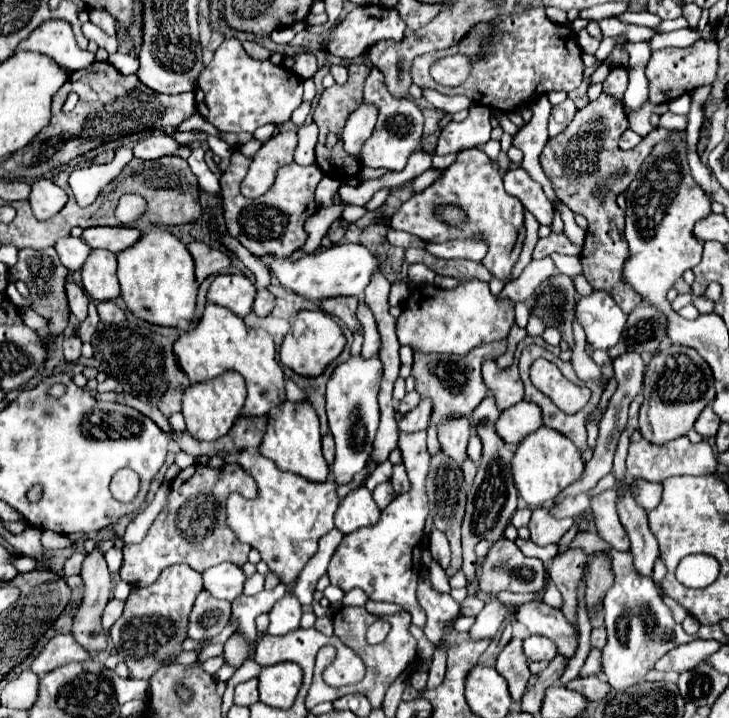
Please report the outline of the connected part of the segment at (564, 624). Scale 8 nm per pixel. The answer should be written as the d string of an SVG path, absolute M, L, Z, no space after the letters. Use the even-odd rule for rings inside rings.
M537 602L537 604L521 606L515 618L521 624L525 624L529 632L551 638L557 644L559 654L565 656L567 660L575 656L577 646L579 646L577 628L571 626L559 610L549 608L545 602Z

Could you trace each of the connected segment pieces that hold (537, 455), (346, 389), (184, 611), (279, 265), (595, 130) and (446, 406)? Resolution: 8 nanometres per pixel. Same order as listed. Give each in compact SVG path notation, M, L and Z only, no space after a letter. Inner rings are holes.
M541 426L539 430L531 432L517 448L513 456L513 480L519 490L519 496L527 502L527 506L537 508L545 504L553 504L557 494L577 482L583 476L585 460L575 444L571 444L569 438L559 434L557 430L551 430L547 426Z
M351 356L345 364L339 364L333 376L327 382L327 418L329 430L335 438L335 460L331 472L337 486L349 484L357 472L367 464L367 458L373 452L373 440L379 426L379 382L383 376L383 364L375 356L365 360L361 356Z
M175 564L163 570L155 584L137 588L129 598L123 616L109 630L113 644L119 644L121 656L131 670L133 678L149 680L161 666L163 658L181 650L181 642L187 638L187 620L197 594L203 590L201 574L187 564Z
M349 242L335 244L323 252L309 254L299 262L291 262L289 258L275 260L271 256L263 256L261 260L265 262L267 268L271 268L271 272L279 278L279 282L285 288L293 290L295 294L311 302L335 296L361 296L371 280L371 272L379 268L379 260L363 244L349 244Z
M601 94L595 102L587 104L585 108L581 108L573 122L565 128L563 134L551 138L541 154L541 166L543 172L551 178L553 182L553 190L557 192L559 200L575 214L581 214L587 218L589 228L587 228L587 236L585 236L585 244L583 244L583 252L581 252L581 264L583 264L583 274L587 278L587 282L595 288L595 290L607 290L615 302L619 304L619 308L623 312L631 312L641 304L639 294L635 294L623 280L621 280L621 272L623 272L623 264L627 260L629 248L627 248L627 240L623 236L623 228L625 228L625 212L617 206L615 198L627 190L627 186L633 182L633 178L637 176L641 164L651 154L653 146L667 140L667 136L679 134L681 138L685 138L685 132L677 130L677 132L651 132L649 136L643 138L643 142L639 144L639 148L633 150L622 150L619 148L619 136L629 128L627 116L623 112L621 102L617 102L615 98ZM627 168L627 176L619 178L615 182L609 182L605 186L605 190L601 194L595 194L593 188L603 182L611 172Z
M505 340L481 344L473 348L467 356L447 356L447 354L423 354L415 352L413 362L413 378L415 378L415 390L421 394L421 398L433 400L433 416L431 422L441 424L443 418L453 414L469 416L479 402L487 396L489 388L483 382L481 366L485 360L495 360L501 354L505 354Z

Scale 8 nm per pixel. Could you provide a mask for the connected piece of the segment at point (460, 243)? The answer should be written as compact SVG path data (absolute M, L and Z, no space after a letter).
M465 238L465 240L447 240L441 244L427 244L425 250L443 260L465 258L465 260L481 262L487 252L487 246L485 246L485 242L479 242L479 240L473 242L473 238Z

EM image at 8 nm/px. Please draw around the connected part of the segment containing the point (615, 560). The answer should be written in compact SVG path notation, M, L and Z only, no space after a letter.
M595 532L579 534L571 548L583 548L587 554L603 552L613 570L613 586L607 590L605 602L605 628L607 628L607 644L603 648L603 674L607 682L615 690L623 690L643 680L643 676L655 666L655 662L667 654L669 650L691 642L695 636L685 634L681 624L673 620L671 610L663 604L661 594L653 582L653 578L641 578L633 566L633 558L629 552L611 550L607 542L603 542Z

